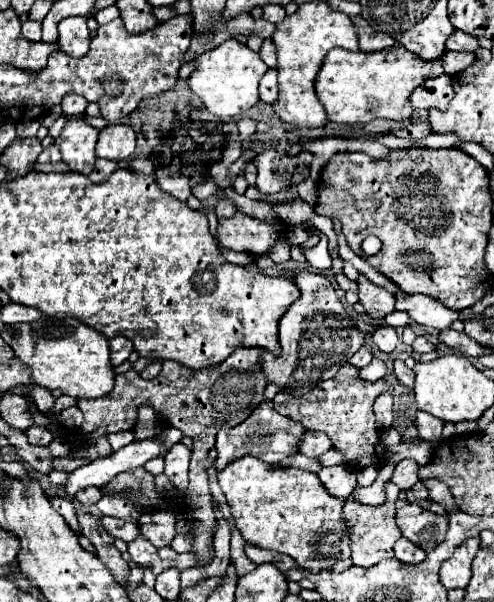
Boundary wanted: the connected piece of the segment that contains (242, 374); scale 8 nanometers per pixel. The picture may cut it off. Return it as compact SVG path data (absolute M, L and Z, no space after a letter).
M236 349L232 357L222 361L220 365L204 371L186 369L184 365L174 365L174 361L164 361L162 371L152 381L144 381L134 369L116 375L114 391L108 397L100 399L80 399L78 409L84 413L82 435L88 439L96 439L110 433L120 433L126 429L134 429L138 421L138 407L150 405L154 413L166 419L168 425L180 429L184 435L192 437L192 461L190 461L190 485L186 489L188 509L192 509L194 519L200 521L198 527L192 529L192 553L196 555L196 565L208 565L214 557L212 535L214 535L214 511L212 511L212 495L208 489L208 467L216 459L216 433L222 427L236 427L244 421L258 403L262 403L262 393L266 389L264 375L258 369L258 357L262 349Z

